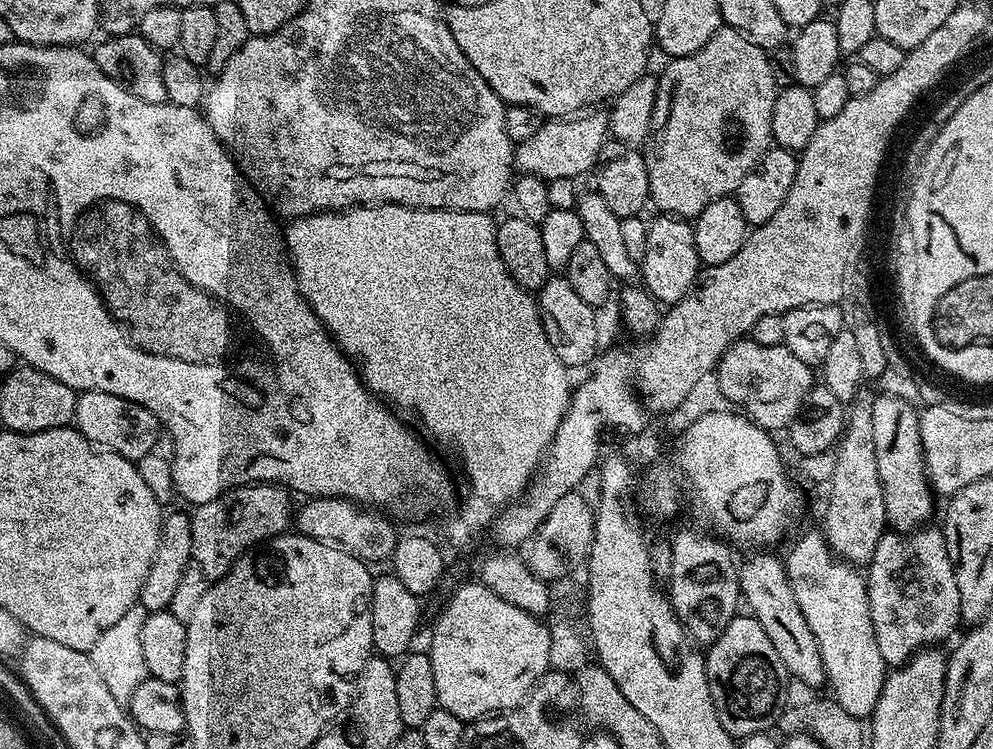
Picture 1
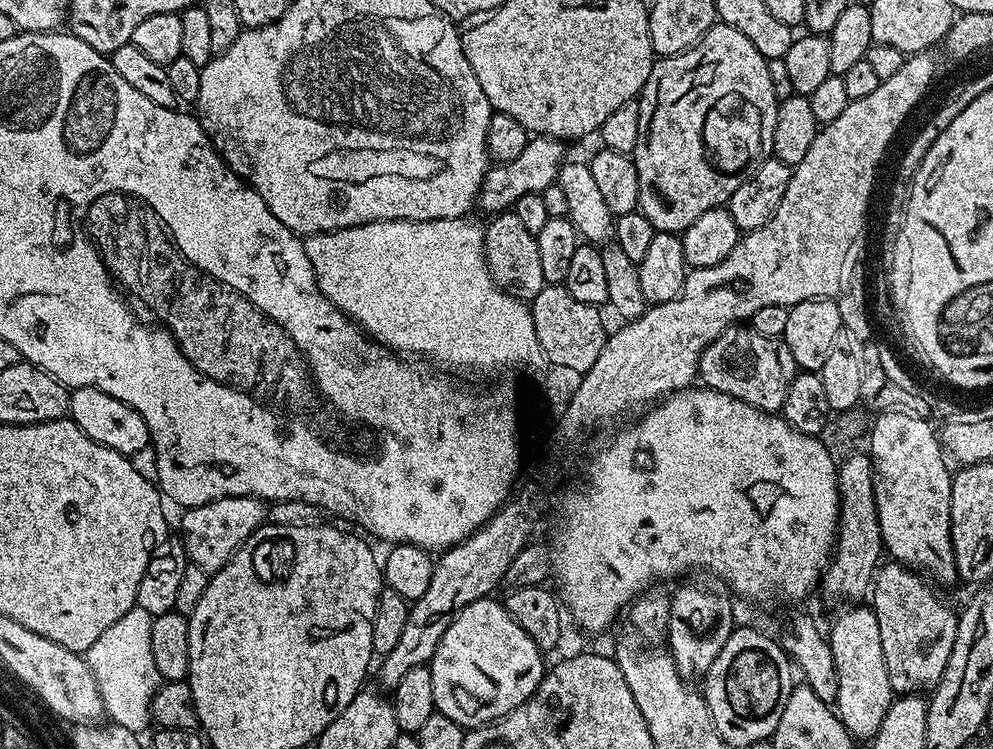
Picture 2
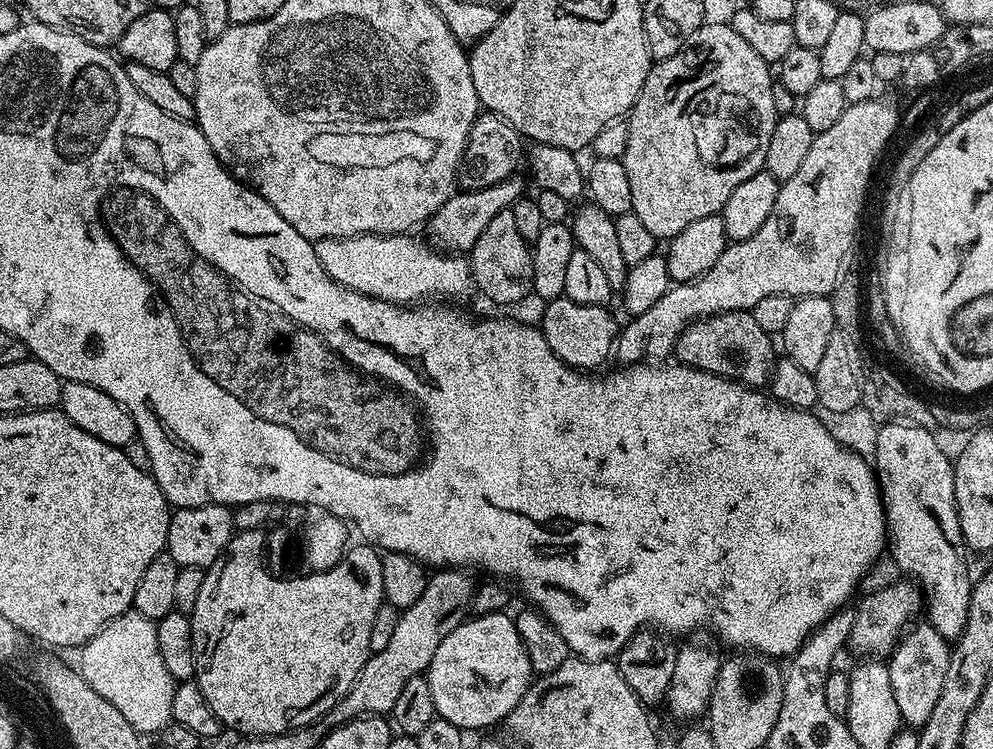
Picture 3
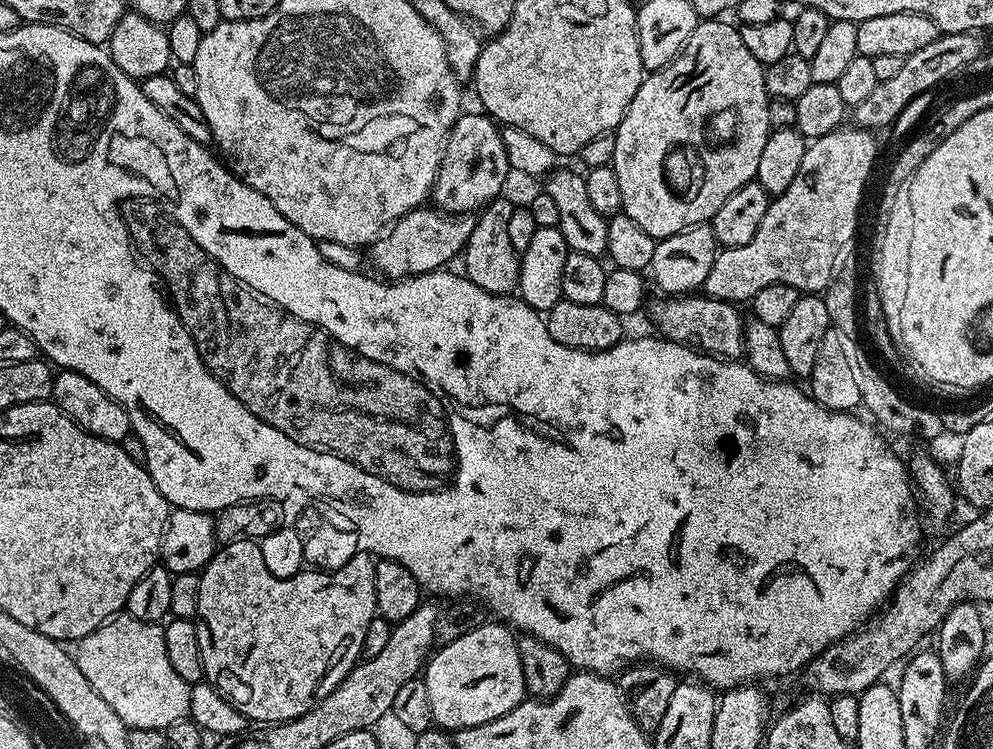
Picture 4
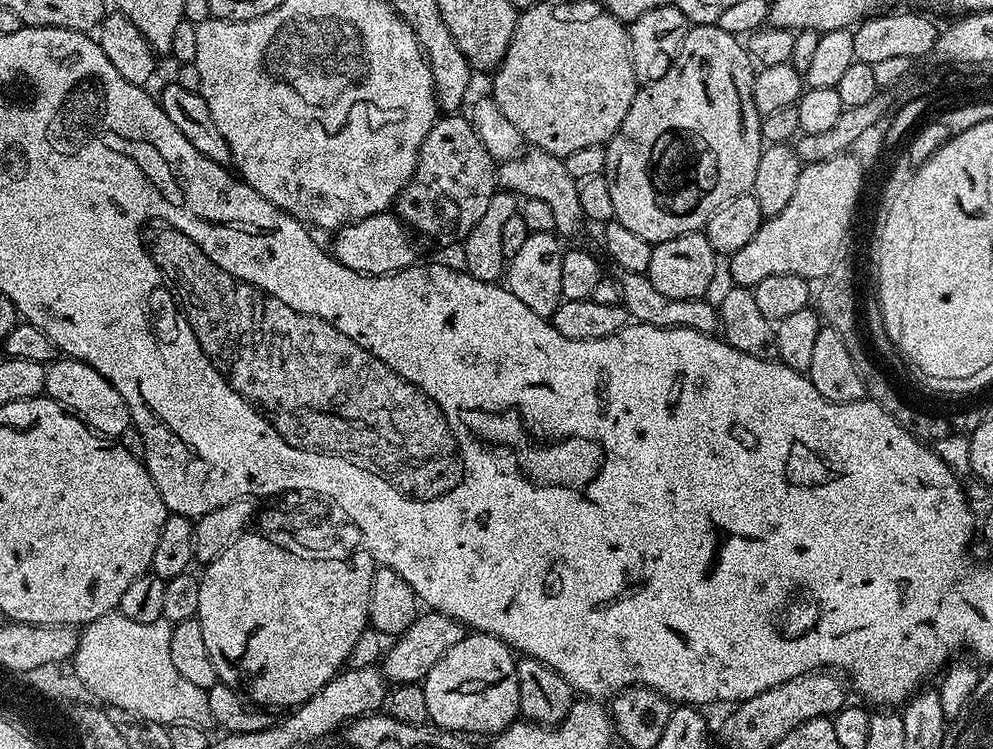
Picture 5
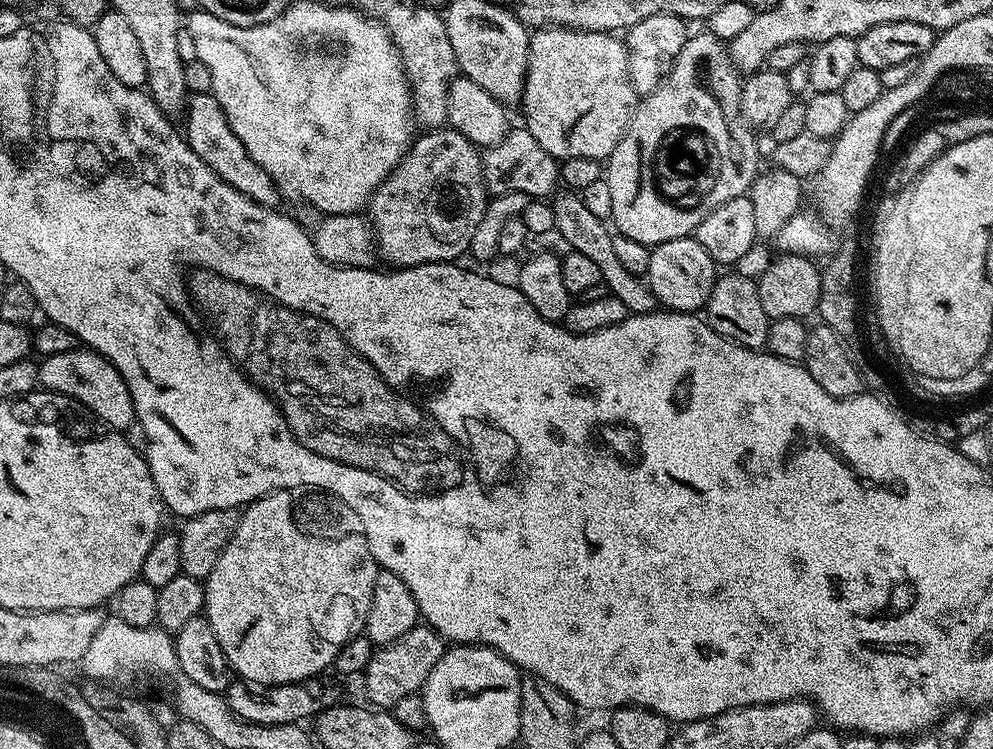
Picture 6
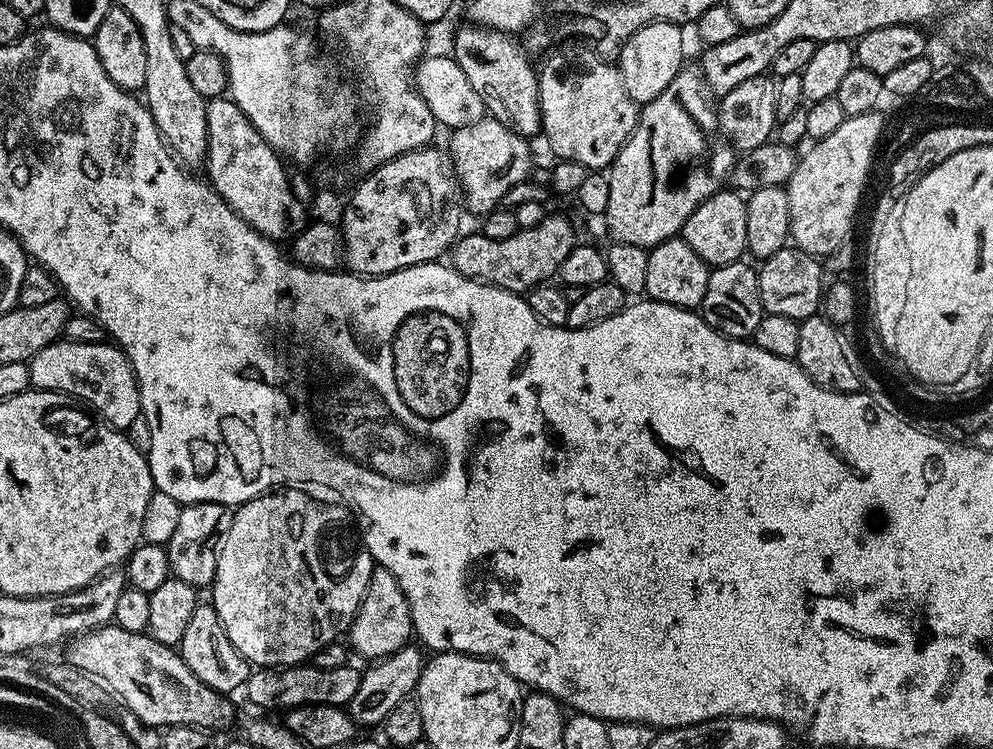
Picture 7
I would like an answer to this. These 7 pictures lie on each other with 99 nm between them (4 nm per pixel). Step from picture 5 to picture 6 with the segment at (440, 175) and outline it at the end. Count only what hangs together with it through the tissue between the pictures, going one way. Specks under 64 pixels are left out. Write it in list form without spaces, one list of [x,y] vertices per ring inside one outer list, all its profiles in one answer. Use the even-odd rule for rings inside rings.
[[[449,126],[428,130],[423,133],[425,136],[417,135],[413,139],[412,145],[408,147],[408,152],[401,158],[400,165],[384,179],[376,188],[371,200],[366,205],[366,216],[370,221],[376,238],[376,251],[381,261],[385,260],[385,265],[395,266],[396,268],[413,268],[419,264],[443,264],[445,262],[456,262],[461,258],[460,255],[467,253],[471,246],[471,239],[474,235],[475,227],[482,220],[483,212],[487,208],[490,193],[484,187],[484,159],[481,149],[472,144],[469,137],[464,137],[460,132]]]

